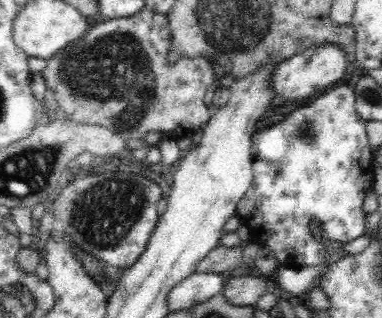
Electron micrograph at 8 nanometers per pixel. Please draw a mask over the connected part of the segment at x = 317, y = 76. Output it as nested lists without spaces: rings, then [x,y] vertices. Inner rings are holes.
[[[315,45],[305,49],[301,54],[289,57],[277,63],[275,70],[271,70],[271,93],[281,97],[284,101],[297,101],[310,98],[317,91],[329,89],[332,85],[345,76],[345,53],[341,47],[335,45]]]

